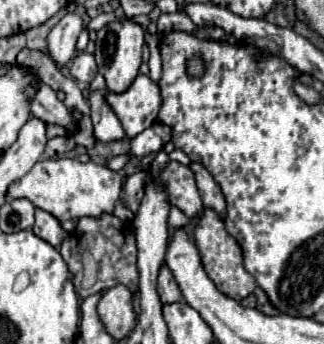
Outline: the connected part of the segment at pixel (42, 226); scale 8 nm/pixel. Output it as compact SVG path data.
M35 209L33 233L35 233L37 237L41 237L43 241L51 243L55 249L59 249L61 241L67 237L67 233L61 229L59 221L57 221L51 213L47 213L47 211L43 211L43 209Z

